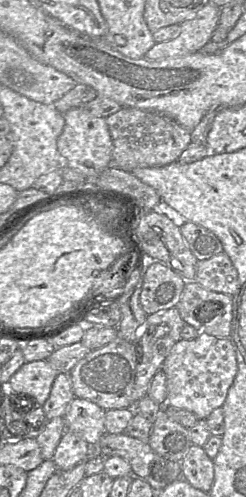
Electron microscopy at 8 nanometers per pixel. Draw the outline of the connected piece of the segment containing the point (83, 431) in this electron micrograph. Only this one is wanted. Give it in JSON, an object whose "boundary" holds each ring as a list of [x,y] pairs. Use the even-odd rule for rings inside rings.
{"boundary":[[[75,397],[63,417],[66,429],[79,435],[90,446],[96,445],[107,433],[104,425],[105,411],[87,399]]]}

